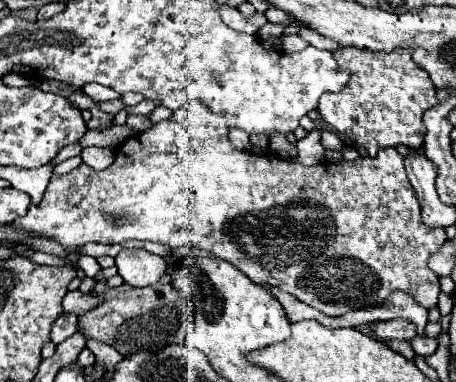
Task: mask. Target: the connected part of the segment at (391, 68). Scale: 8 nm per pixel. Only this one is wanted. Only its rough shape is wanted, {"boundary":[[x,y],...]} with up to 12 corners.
{"boundary":[[334,51],[326,123],[374,157],[420,149],[438,97],[410,51]]}

